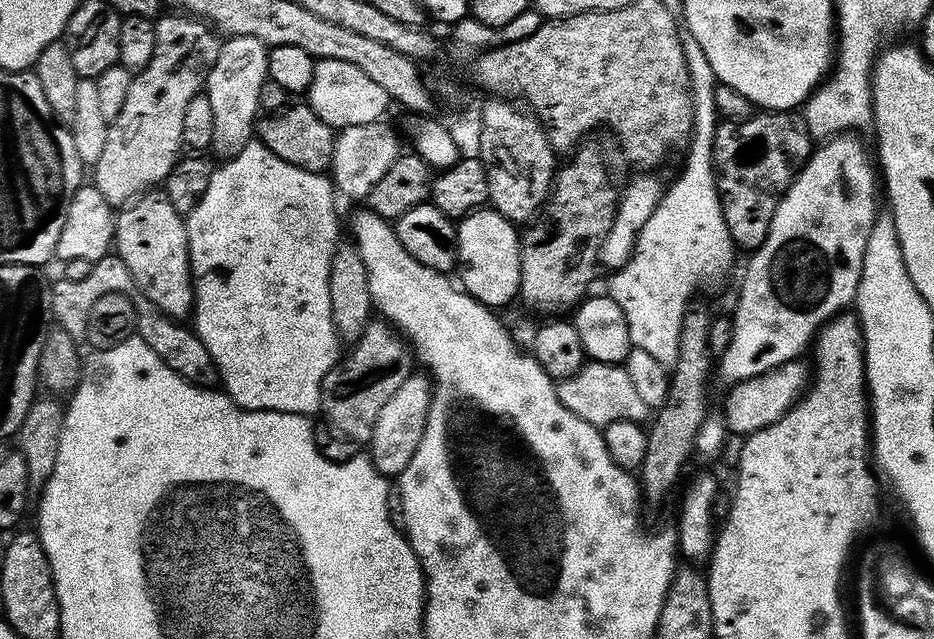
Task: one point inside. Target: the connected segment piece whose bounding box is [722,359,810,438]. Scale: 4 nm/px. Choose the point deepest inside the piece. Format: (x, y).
(751, 405)

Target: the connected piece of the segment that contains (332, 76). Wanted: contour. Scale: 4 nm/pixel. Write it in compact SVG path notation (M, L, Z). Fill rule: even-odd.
M316 60L314 78L306 93L308 107L318 114L322 122L326 122L333 130L346 126L362 126L362 122L374 122L381 119L384 111L390 107L386 90L372 81L358 66L350 66L350 62L337 60Z

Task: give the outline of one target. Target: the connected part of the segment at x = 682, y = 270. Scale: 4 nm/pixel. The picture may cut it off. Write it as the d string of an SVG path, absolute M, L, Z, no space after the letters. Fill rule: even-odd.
M690 86L692 96L692 134L688 138L684 156L684 169L676 176L672 185L663 189L658 206L640 233L636 235L636 245L628 261L621 268L615 269L608 280L607 295L618 302L622 314L626 314L626 326L630 326L630 338L633 348L646 350L654 362L658 362L665 370L676 365L678 358L678 342L680 327L684 316L690 310L688 304L695 292L703 288L716 288L728 276L732 263L736 260L738 249L730 238L730 230L726 226L726 218L722 214L720 195L716 189L716 175L712 169L712 151L714 150L714 134L718 123L716 110L717 88L694 88Z

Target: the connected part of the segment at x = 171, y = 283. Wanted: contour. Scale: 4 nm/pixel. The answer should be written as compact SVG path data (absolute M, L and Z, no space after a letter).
M149 190L143 196L119 209L116 216L114 252L122 258L122 262L126 262L126 270L130 270L130 278L139 295L154 302L158 310L162 310L177 322L183 321L191 313L192 267L188 253L185 217L178 210L174 210L174 206L170 206L170 202L164 199L163 191Z

